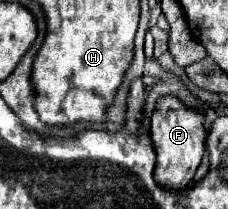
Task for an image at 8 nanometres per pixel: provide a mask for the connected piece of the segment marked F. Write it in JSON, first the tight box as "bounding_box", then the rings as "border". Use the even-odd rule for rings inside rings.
{"bounding_box":[150,95,206,189],"border":[[[162,95],[156,101],[156,107],[150,117],[152,141],[156,145],[156,181],[170,189],[184,189],[190,185],[206,143],[206,127],[204,127],[204,111],[186,105],[176,95]]]}

